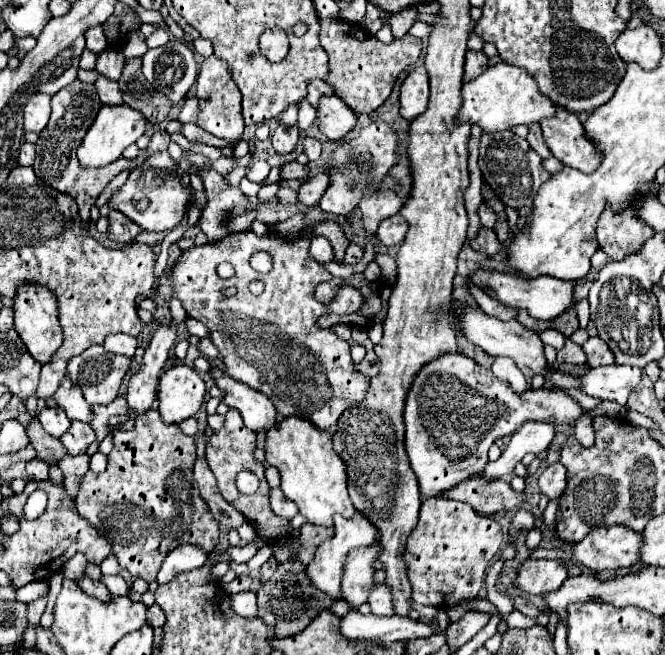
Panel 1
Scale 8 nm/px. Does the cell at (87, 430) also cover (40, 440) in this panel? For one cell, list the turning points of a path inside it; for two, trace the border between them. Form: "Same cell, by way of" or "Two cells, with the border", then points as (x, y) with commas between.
Two cells, with the border (60, 438), (61, 443), (65, 446), (65, 449), (67, 449), (68, 454)

